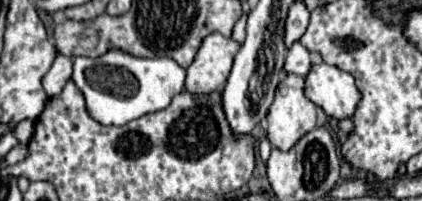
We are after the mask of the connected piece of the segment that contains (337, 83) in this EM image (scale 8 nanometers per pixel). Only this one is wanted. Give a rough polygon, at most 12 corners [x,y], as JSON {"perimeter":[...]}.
{"perimeter":[[326,63],[310,67],[304,93],[334,119],[352,117],[354,77]]}

